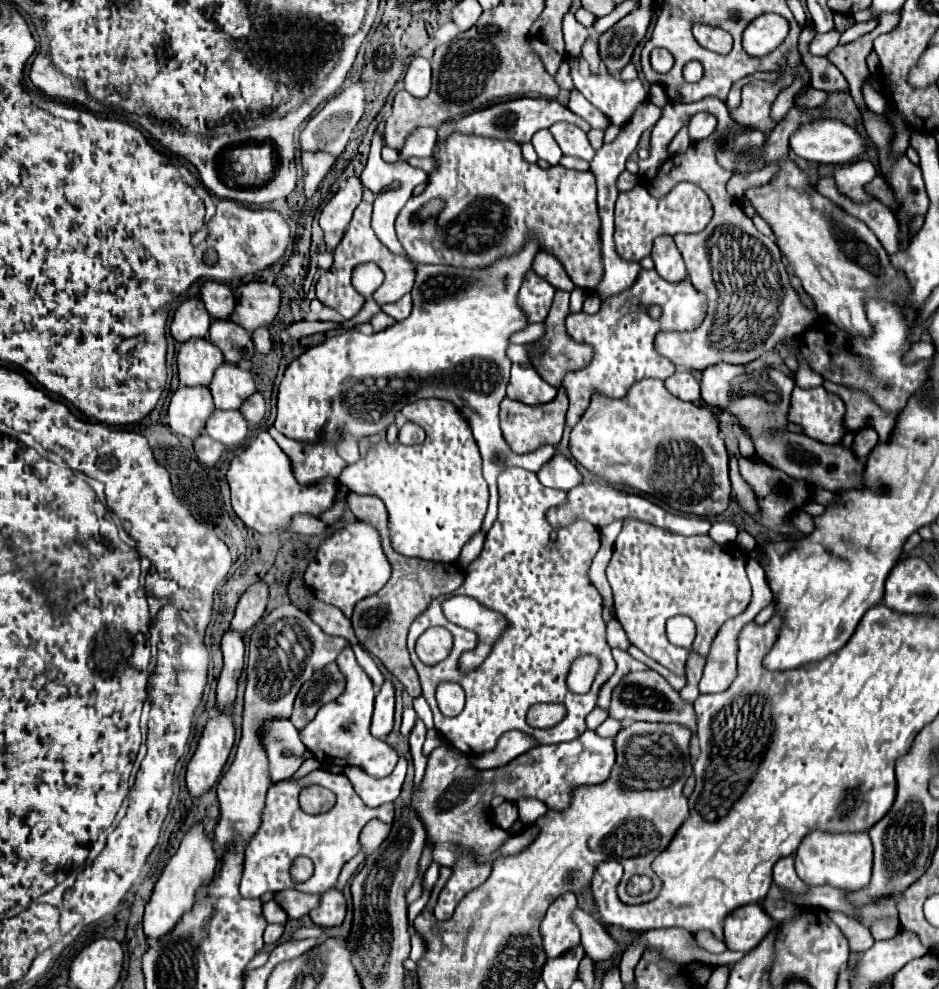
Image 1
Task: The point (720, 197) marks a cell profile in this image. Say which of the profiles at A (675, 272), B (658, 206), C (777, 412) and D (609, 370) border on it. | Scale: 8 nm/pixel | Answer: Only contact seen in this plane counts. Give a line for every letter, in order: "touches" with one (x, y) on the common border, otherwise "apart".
A: touches (681, 256)
B: touches (671, 189)
C: touches (730, 363)
D: touches (682, 331)

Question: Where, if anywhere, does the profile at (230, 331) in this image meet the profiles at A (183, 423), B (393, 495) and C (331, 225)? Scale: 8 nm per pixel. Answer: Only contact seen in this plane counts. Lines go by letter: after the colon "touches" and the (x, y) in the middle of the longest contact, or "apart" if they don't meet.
A: apart
B: apart
C: apart

